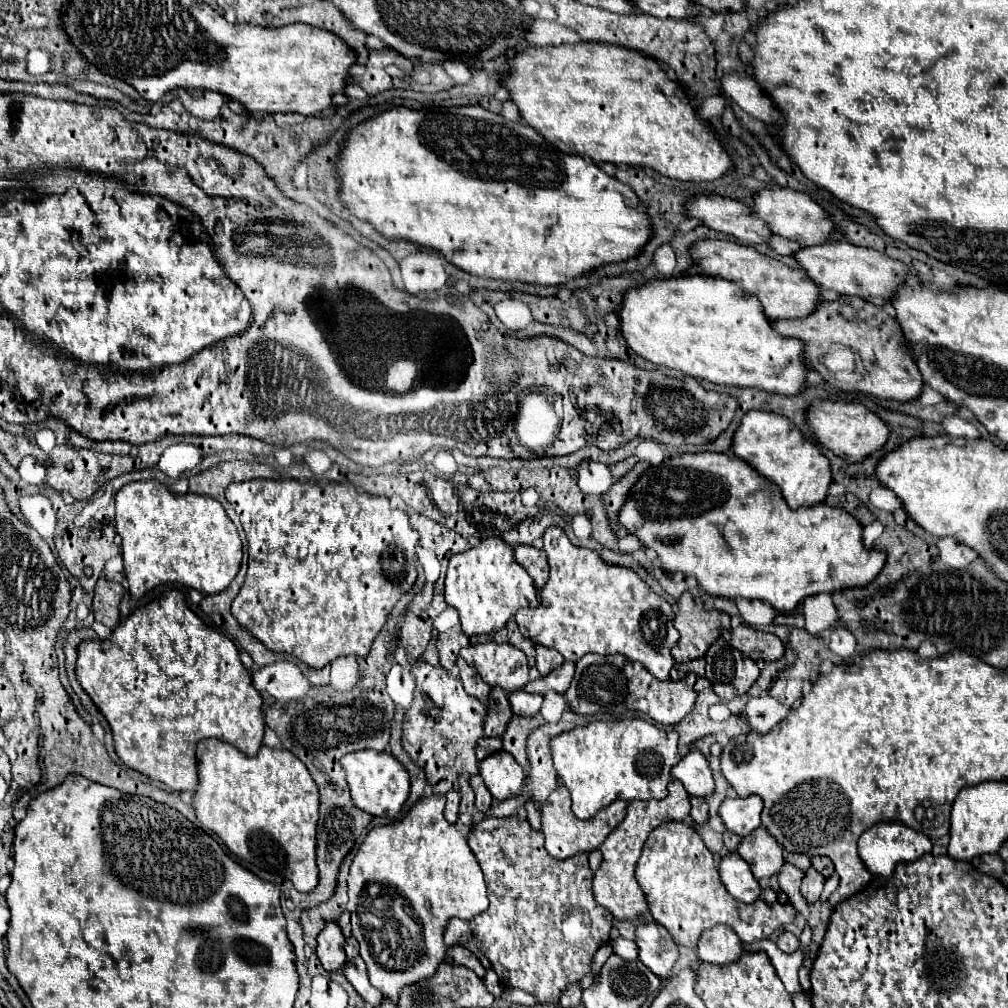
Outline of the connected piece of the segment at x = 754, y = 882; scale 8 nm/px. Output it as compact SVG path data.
M731 852L721 860L719 876L721 876L721 882L725 884L727 892L733 898L747 902L747 904L759 900L759 896L761 896L759 880L753 878L749 864L737 852Z

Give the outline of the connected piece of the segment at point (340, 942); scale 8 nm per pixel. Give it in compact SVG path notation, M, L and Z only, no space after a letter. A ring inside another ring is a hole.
M327 922L327 926L317 936L317 956L327 972L337 972L347 964L345 938L337 922Z

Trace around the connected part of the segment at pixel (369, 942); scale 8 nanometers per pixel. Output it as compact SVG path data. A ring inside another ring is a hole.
M431 794L421 798L403 820L375 826L351 862L347 910L351 912L353 936L359 942L359 952L367 964L371 984L391 998L391 1002L397 1002L403 988L431 978L437 972L437 966L445 962L449 946L445 946L443 934L451 918L469 920L489 906L483 872L467 844L467 838L443 818L443 808L445 796ZM371 884L379 886L377 894L369 892Z

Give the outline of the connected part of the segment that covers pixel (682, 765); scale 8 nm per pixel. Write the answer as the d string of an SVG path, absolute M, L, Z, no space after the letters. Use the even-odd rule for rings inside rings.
M691 750L687 756L683 756L681 762L671 770L671 774L673 774L673 778L683 782L685 790L691 796L705 798L707 794L711 794L715 790L711 770L707 766L705 756L699 750Z

